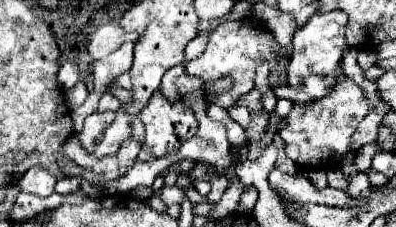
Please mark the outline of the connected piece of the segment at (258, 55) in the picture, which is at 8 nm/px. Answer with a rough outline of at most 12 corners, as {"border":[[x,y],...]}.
{"border":[[250,18],[226,22],[186,74],[204,82],[232,76],[208,96],[230,108],[254,88],[258,64],[286,50]]}

